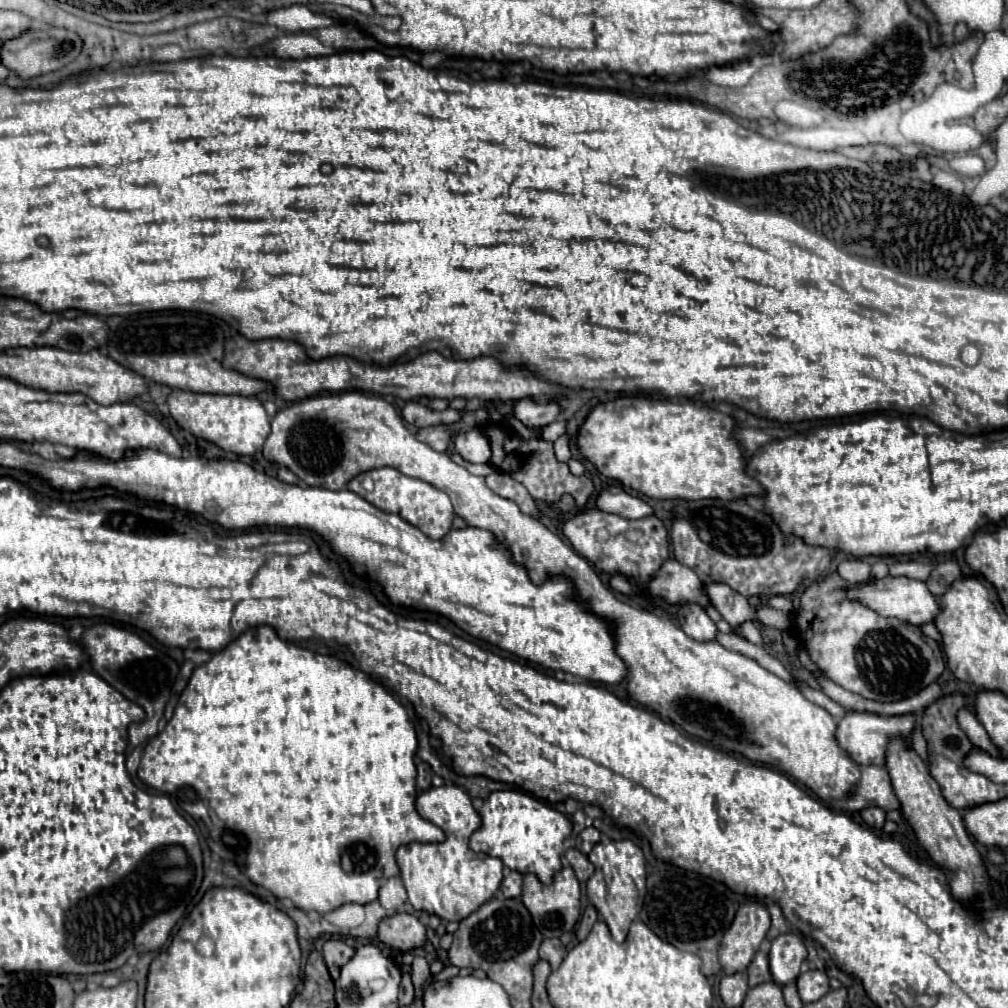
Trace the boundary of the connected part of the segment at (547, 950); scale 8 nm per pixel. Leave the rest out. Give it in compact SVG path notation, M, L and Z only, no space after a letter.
M550 938L550 940L544 940L542 946L540 946L540 958L550 962L552 970L556 970L560 964L562 964L562 958L566 956L566 948L562 946L562 942L558 938Z

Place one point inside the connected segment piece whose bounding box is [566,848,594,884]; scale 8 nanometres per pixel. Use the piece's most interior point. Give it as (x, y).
(582, 866)

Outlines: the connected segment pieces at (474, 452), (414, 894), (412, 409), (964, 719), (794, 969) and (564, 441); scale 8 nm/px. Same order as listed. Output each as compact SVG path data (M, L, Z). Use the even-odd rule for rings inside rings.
M474 428L470 432L458 434L456 442L454 442L456 450L460 452L462 458L466 458L468 462L488 462L490 460L490 438L486 438L482 428Z
M454 784L430 788L416 798L416 810L422 818L442 828L446 840L440 844L412 842L398 848L396 862L400 866L400 878L408 890L408 900L416 910L436 914L448 922L460 922L494 896L500 888L504 866L498 858L476 854L468 848L468 838L480 826L480 816L464 788Z
M408 402L402 408L402 416L414 428L426 428L426 426L436 426L436 424L452 424L452 422L460 420L458 410L446 408L442 412L434 412L434 410L428 410L420 402Z
M968 708L958 710L958 724L960 724L960 728L966 732L966 736L970 738L970 742L972 742L974 746L984 748L984 750L990 752L992 756L1000 756L998 750L996 750L996 746L990 742L986 730L982 728L982 724L976 720L976 716L974 716Z
M782 934L770 948L770 972L776 984L786 986L796 982L800 966L806 960L806 946L794 934Z
M562 436L554 442L554 454L558 462L568 462L570 460L570 448L568 448L568 438Z

